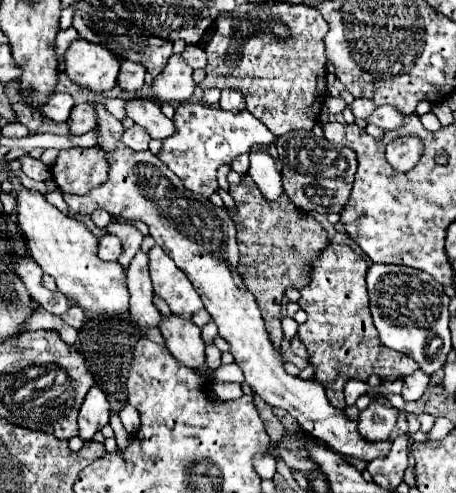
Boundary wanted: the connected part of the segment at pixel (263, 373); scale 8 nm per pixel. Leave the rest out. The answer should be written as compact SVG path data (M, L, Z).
M102 100L94 102L96 106L96 146L104 148L106 152L106 160L108 160L108 180L100 186L94 188L92 192L78 196L61 190L54 181L36 182L27 178L23 173L20 175L22 185L29 190L38 190L42 194L46 194L52 190L59 190L63 198L70 208L70 212L80 212L80 214L92 214L98 208L104 208L106 212L110 212L112 216L122 216L122 218L130 218L130 220L140 220L148 226L150 236L156 240L158 246L162 246L162 250L176 262L176 266L188 276L188 280L192 282L192 286L196 288L196 292L200 294L200 298L204 300L204 308L208 310L208 314L212 316L212 320L218 326L218 334L230 344L230 354L234 356L236 364L242 368L246 382L250 384L250 388L260 394L270 406L274 408L284 408L288 414L292 414L298 424L308 430L308 434L312 434L314 438L322 440L328 444L328 448L344 454L344 456L352 456L364 462L376 460L376 458L384 458L390 452L392 446L392 438L390 440L382 440L382 442L368 442L366 438L360 436L358 432L358 424L350 422L344 414L344 410L336 410L326 394L320 382L314 380L300 380L298 376L290 376L284 372L284 356L280 350L276 350L268 338L268 332L264 328L264 320L260 316L260 308L254 300L254 296L244 288L242 278L236 276L236 262L238 262L238 246L236 246L236 226L232 224L232 218L228 216L226 208L218 208L214 204L210 204L208 198L198 196L190 190L184 188L182 180L176 178L170 168L166 168L152 152L150 156L144 156L140 152L134 152L132 148L128 148L120 136L124 134L124 126L104 108Z

